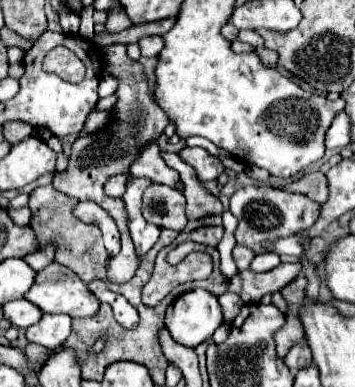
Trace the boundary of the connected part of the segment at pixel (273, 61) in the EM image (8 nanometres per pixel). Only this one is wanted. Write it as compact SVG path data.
M255 48L255 52L265 66L277 66L277 54L267 48Z

